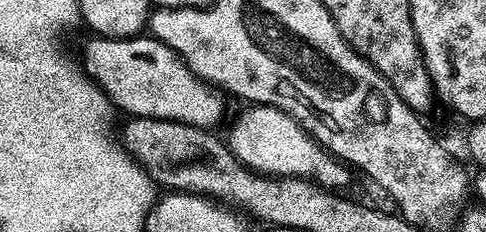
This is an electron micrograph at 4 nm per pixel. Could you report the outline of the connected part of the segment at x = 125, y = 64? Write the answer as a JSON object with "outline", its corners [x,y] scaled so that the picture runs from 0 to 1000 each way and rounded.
{"outline":[[[189,164],[175,280],[220,422],[247,483],[263,478],[259,491],[270,504],[346,513],[389,547],[442,556],[459,513],[461,414],[422,345],[407,341],[374,246],[329,168],[294,164]]]}

